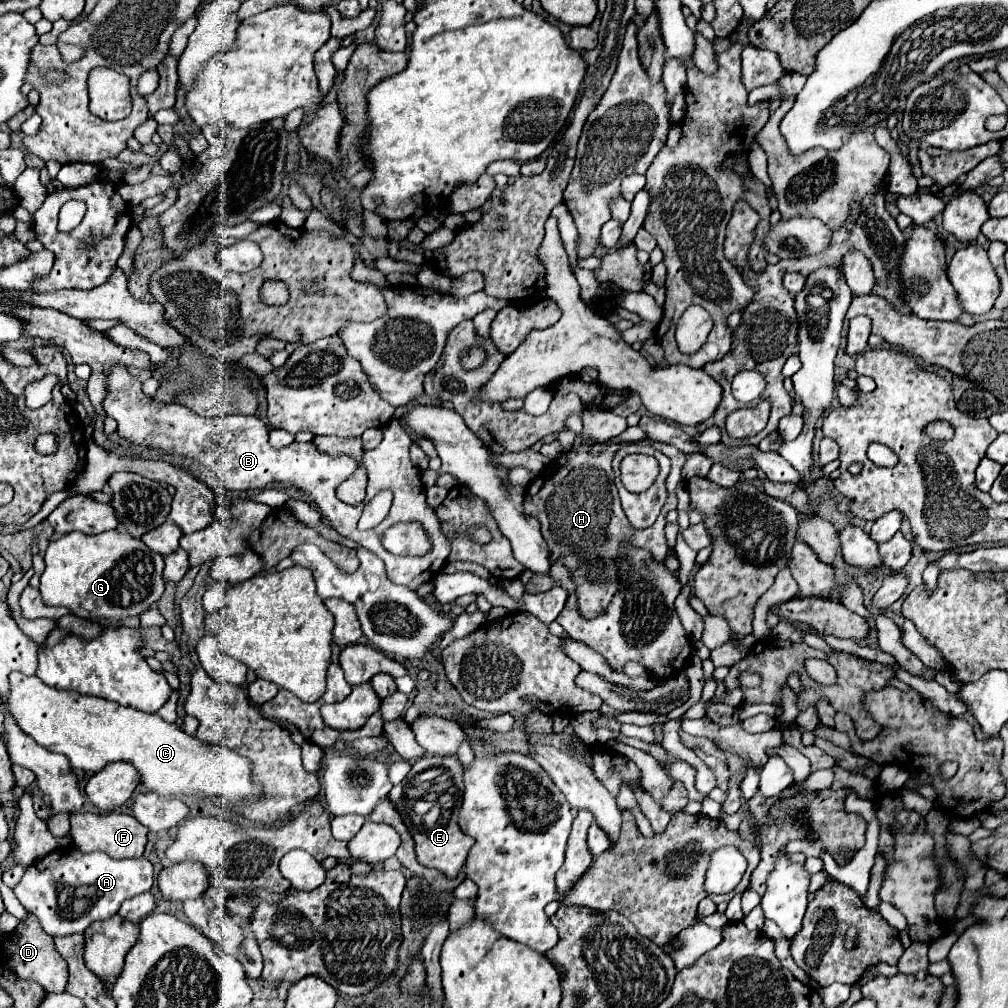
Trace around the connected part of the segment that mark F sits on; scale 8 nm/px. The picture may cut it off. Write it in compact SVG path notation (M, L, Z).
M78 812L70 814L72 824L72 838L80 852L106 852L108 856L120 860L120 858L140 858L146 846L146 834L148 830L128 814L92 814L92 812Z

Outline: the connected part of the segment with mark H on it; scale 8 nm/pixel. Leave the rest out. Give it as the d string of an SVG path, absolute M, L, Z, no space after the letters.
M582 444L576 452L568 450L562 452L556 460L552 460L540 476L534 478L530 484L526 498L524 498L524 512L532 518L536 518L542 526L542 536L548 544L548 554L550 562L554 564L556 560L564 564L576 584L576 594L578 594L578 612L582 618L590 620L596 618L604 612L604 608L612 602L614 592L618 590L620 576L618 576L618 566L616 558L620 554L620 546L632 546L632 548L644 548L652 554L652 560L658 564L664 564L668 546L664 538L664 526L666 526L666 514L676 508L678 498L676 498L676 486L682 480L682 466L686 462L686 456L672 446L660 444L660 450L672 460L672 472L666 480L668 488L668 502L664 504L658 520L644 528L644 530L634 530L622 508L620 508L620 498L614 486L614 472L612 472L612 458L616 454L616 446L612 444L606 448L600 456L592 456L588 448Z

